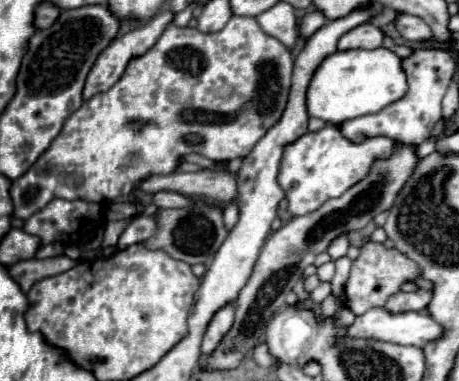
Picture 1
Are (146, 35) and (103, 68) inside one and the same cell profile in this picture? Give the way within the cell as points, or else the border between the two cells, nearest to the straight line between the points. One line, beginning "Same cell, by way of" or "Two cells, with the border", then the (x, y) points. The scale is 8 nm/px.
Same cell, by way of (103, 66)

